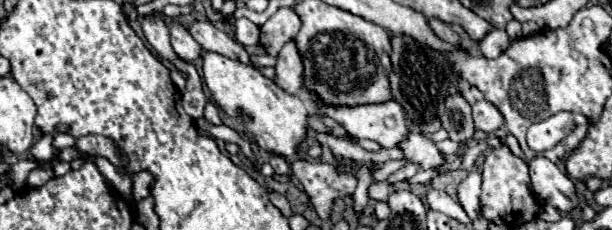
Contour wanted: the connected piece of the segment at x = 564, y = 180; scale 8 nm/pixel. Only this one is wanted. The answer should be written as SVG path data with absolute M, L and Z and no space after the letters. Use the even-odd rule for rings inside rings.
M538 155L528 163L528 167L532 189L542 203L552 205L558 211L574 211L578 207L574 183L552 161Z

